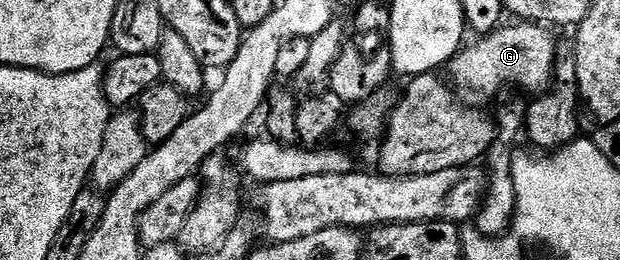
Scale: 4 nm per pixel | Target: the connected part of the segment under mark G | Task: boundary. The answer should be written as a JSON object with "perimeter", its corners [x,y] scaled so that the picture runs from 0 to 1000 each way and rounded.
{"perimeter":[[[869,88],[826,92],[832,96],[815,92],[768,150],[761,177],[745,185],[726,238],[727,308],[735,308],[745,338],[761,358],[776,358],[781,373],[810,354],[813,327],[840,342],[845,358],[865,358],[858,365],[876,362],[892,323],[900,265],[900,158],[890,146],[889,108]]]}

